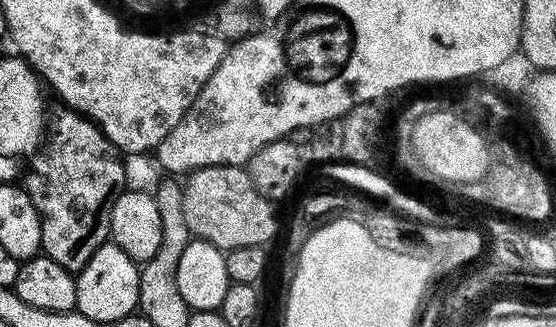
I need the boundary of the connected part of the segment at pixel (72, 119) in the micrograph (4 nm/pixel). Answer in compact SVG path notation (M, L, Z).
M66 107L63 113L53 114L48 125L48 132L40 146L40 152L29 160L30 174L26 177L24 188L30 194L32 203L38 212L42 224L41 252L51 257L60 267L77 271L92 259L95 251L107 244L110 237L112 207L121 193L125 193L125 163L121 149L114 146L102 133L102 128L88 117Z

